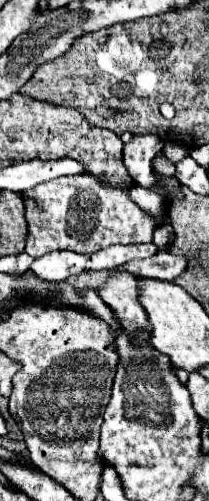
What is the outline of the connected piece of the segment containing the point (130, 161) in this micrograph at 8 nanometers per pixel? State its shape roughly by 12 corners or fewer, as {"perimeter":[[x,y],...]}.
{"perimeter":[[133,135],[123,159],[129,175],[143,187],[155,181],[151,161],[163,149],[153,135]]}

